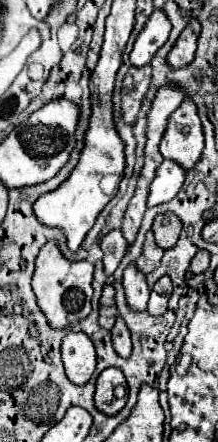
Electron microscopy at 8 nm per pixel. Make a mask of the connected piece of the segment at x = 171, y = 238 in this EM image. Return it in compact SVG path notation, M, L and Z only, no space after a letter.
M162 213L162 215L158 215L154 219L154 225L152 225L156 243L162 249L170 249L170 247L176 245L180 229L182 229L182 223L180 223L180 219L174 213Z

